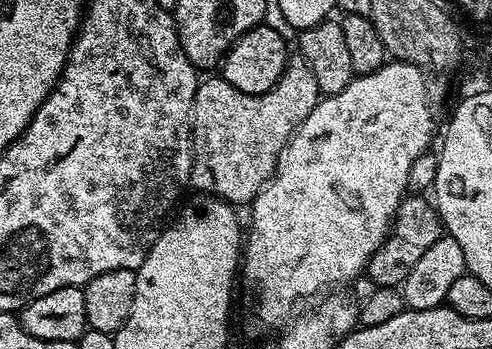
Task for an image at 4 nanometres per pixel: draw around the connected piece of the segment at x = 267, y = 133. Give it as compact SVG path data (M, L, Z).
M299 55L289 56L288 65L282 71L276 86L269 93L250 95L238 91L238 87L230 87L223 76L208 75L196 86L194 107L192 108L192 176L191 188L200 190L201 194L218 197L222 201L251 202L253 197L268 184L280 164L280 154L288 145L288 141L296 129L310 115L310 111L322 100L318 87L318 79L314 79L314 71L310 71L310 63L306 63Z

